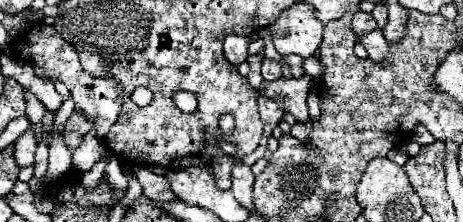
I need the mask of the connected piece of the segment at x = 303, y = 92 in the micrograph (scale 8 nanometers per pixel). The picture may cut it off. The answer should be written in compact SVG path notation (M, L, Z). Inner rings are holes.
M305 74L301 78L279 78L273 82L261 82L259 86L259 94L267 96L267 98L275 98L275 96L283 96L285 102L285 112L293 114L299 122L305 122L309 118L307 114L307 94L309 94L309 82L311 78Z

